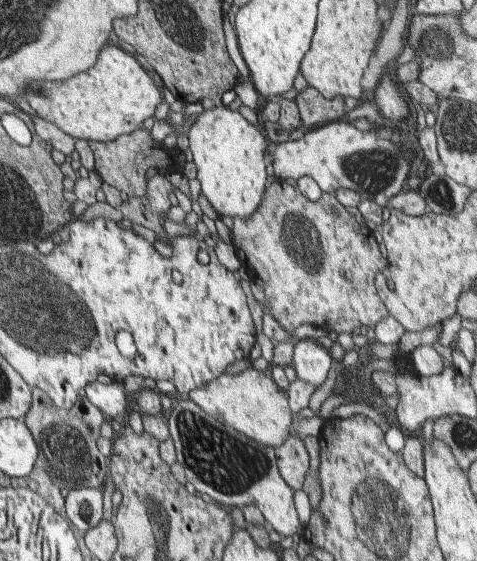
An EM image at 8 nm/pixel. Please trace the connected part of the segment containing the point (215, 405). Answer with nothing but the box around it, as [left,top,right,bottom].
[187,368,295,446]

